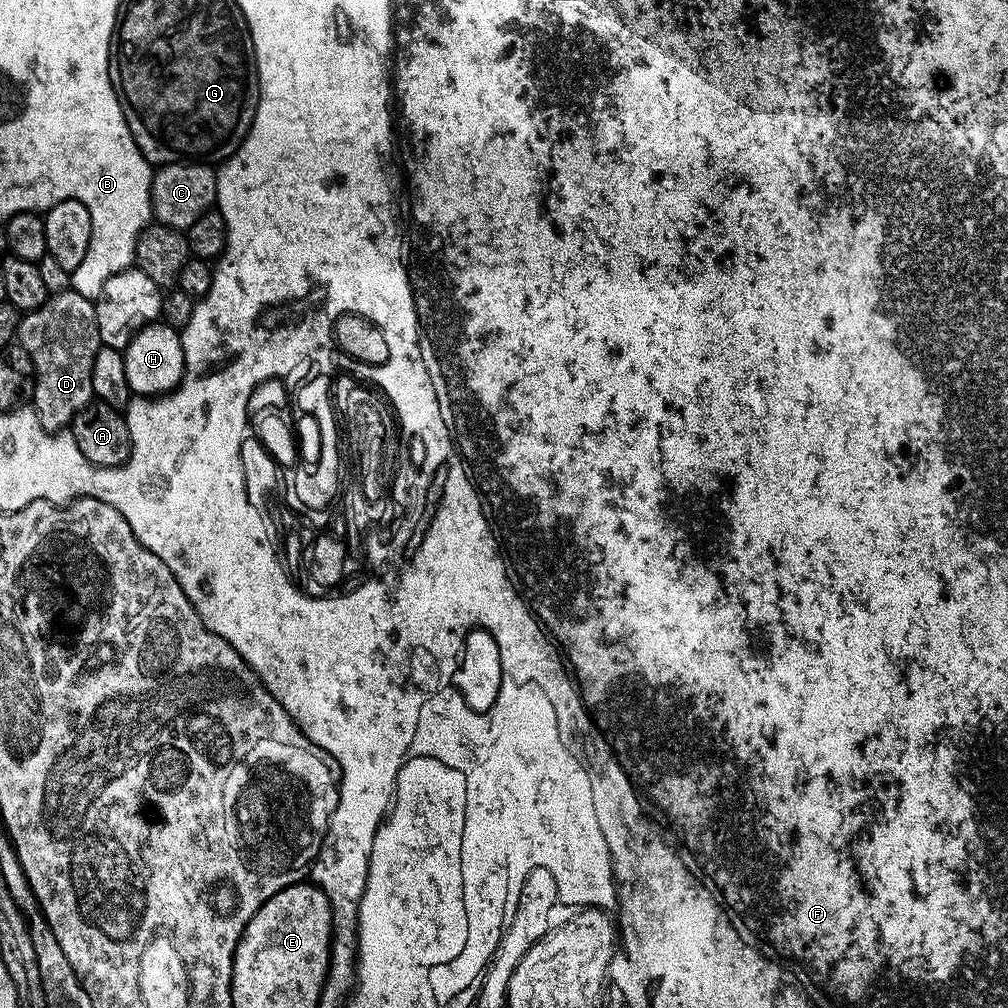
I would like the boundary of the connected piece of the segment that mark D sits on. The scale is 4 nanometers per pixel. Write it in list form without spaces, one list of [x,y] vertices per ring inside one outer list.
[[[75,290],[53,292],[45,304],[38,306],[38,310],[21,315],[16,340],[22,346],[22,350],[26,350],[26,354],[30,354],[30,362],[34,362],[36,385],[30,404],[36,409],[38,422],[42,422],[45,430],[53,434],[67,429],[77,414],[94,400],[92,394],[94,354],[98,354],[98,350],[102,346],[98,334],[95,303],[82,298],[82,294],[78,294]]]

